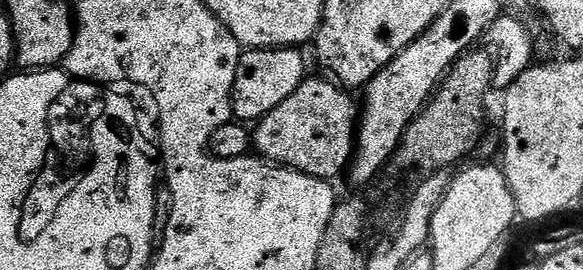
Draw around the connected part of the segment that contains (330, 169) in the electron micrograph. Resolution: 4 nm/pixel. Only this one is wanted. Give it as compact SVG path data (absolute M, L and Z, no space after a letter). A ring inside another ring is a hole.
M305 78L278 109L255 124L255 150L271 162L294 167L320 179L332 181L335 175L343 171L345 174L356 149L358 103L348 96L351 94L343 86L333 83Z

